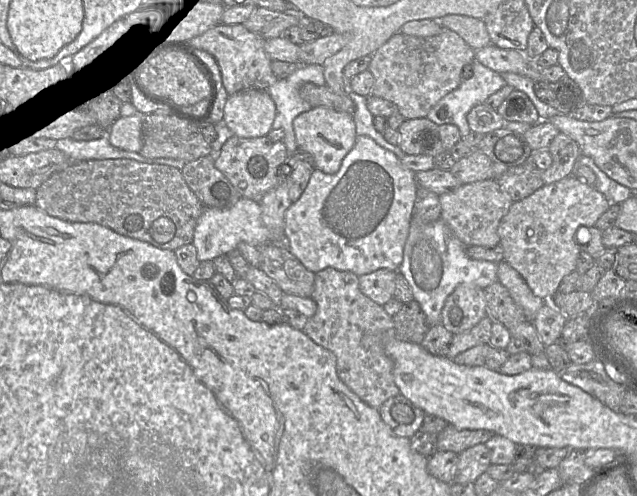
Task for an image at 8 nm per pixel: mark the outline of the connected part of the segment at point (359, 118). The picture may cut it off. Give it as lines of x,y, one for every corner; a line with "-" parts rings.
348,90
348,95
355,105
353,119
356,126
356,134
358,136
368,136
384,149
393,152
399,159
406,154
399,146
388,143
383,134
379,133
374,127
374,116
367,107
367,97
358,95

